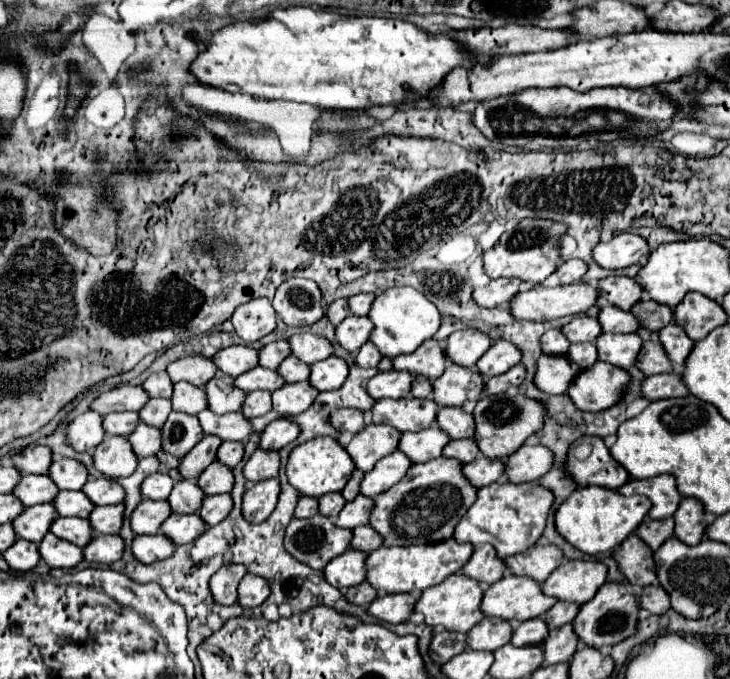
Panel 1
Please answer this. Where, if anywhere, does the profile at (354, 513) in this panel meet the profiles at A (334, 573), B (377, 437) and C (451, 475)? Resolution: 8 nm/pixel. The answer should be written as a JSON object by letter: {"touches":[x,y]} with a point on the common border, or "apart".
{"A":"apart","B":"apart","C":{"touches":[370,511]}}

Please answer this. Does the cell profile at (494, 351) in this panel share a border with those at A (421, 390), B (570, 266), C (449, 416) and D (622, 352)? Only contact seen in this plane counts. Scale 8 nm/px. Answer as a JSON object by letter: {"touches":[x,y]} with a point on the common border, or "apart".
{"A":"apart","B":"apart","C":"apart","D":"apart"}

